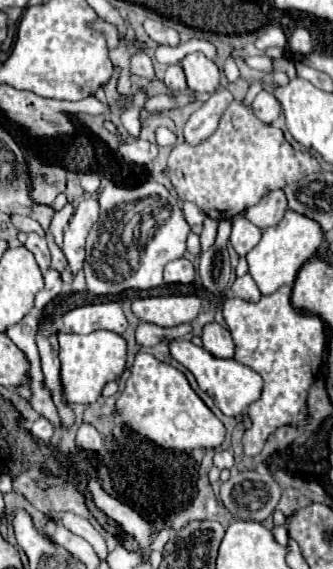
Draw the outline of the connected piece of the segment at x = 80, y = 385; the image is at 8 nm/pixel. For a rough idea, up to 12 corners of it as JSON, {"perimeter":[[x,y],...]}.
{"perimeter":[[57,333],[67,403],[95,403],[121,377],[127,343]]}

